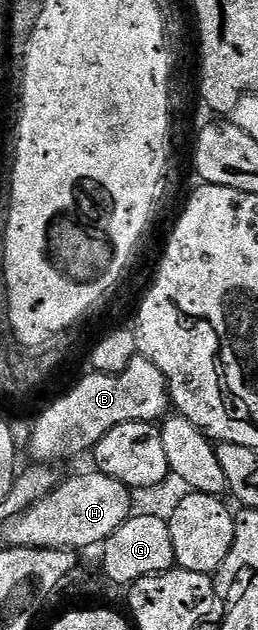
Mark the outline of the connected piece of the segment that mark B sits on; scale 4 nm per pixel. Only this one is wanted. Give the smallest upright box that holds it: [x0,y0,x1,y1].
[30,357,170,465]

